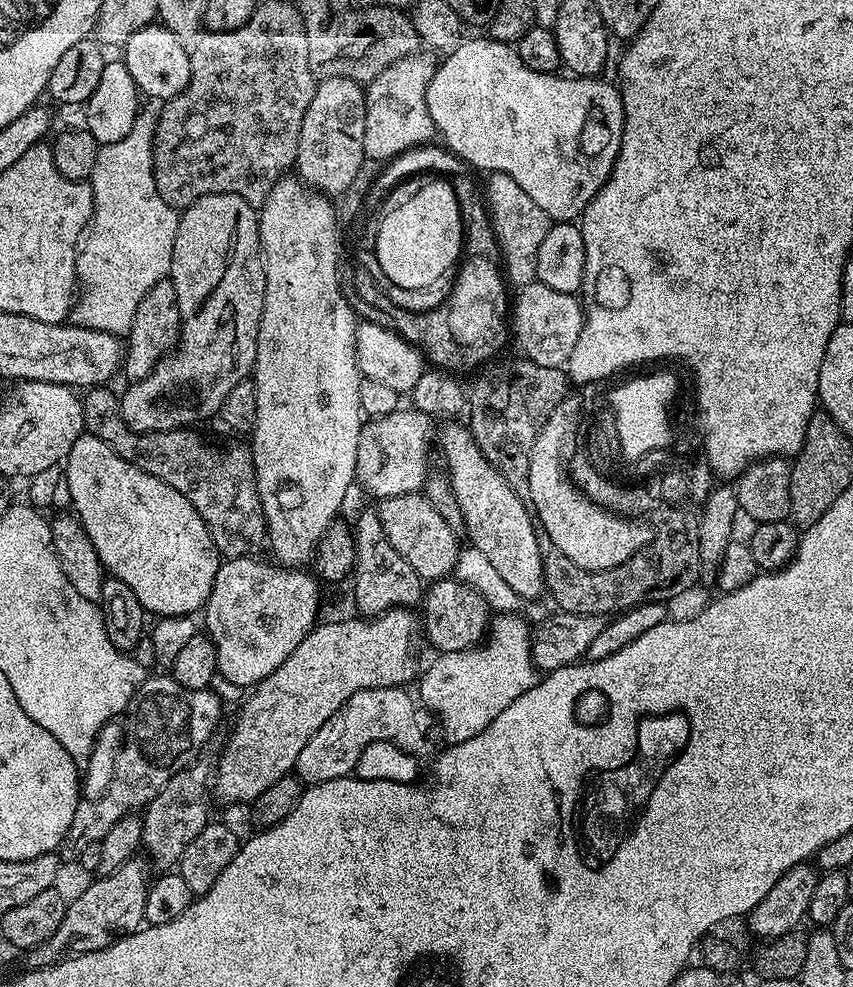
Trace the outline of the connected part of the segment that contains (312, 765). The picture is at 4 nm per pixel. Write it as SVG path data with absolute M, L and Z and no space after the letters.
M403 687L358 690L358 694L351 696L333 716L326 718L326 722L322 722L322 726L318 726L318 734L314 734L314 738L310 738L310 742L306 742L302 754L298 754L298 762L294 769L295 775L308 786L330 782L334 778L351 776L358 766L358 758L361 757L362 750L365 750L366 746L372 742L382 742L383 740L390 740L409 753L419 753L422 731L417 727L416 720L412 720L412 707L416 704L413 693L411 696Z

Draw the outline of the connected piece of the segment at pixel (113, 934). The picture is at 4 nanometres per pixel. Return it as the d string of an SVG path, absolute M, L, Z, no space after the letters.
M134 858L126 862L126 866L114 870L108 876L96 878L93 884L86 885L73 900L71 897L68 912L62 918L62 926L54 930L49 940L27 953L27 967L29 969L45 968L51 964L58 964L70 956L97 952L110 946L115 940L128 936L131 932L140 931L145 923L144 911L150 887L149 865L145 864L140 861L140 858Z

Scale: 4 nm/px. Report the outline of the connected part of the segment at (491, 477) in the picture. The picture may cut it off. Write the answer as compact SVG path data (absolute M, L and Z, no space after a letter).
M448 422L438 432L438 448L444 451L446 471L452 482L454 498L462 506L466 536L471 547L482 550L487 560L498 570L498 578L520 600L540 600L546 592L544 583L544 553L536 537L537 525L525 497L515 492L497 468L483 456L472 433L463 423Z

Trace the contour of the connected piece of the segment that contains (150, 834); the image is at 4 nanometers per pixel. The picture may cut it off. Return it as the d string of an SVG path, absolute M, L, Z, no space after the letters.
M195 760L189 768L174 774L174 778L170 778L170 782L166 782L166 786L162 786L162 790L158 790L148 807L143 809L142 848L145 853L148 851L152 855L151 863L156 863L160 870L171 869L168 868L171 864L172 867L179 865L186 846L190 846L190 842L194 842L194 838L198 838L198 834L202 834L202 830L210 822L208 792L210 796L214 788L214 768L213 765L208 765L206 760Z

